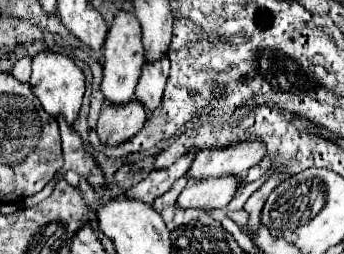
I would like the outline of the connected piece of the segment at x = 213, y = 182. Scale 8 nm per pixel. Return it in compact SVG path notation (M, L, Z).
M235 175L191 179L181 191L177 203L183 209L221 209L237 195L241 179Z

